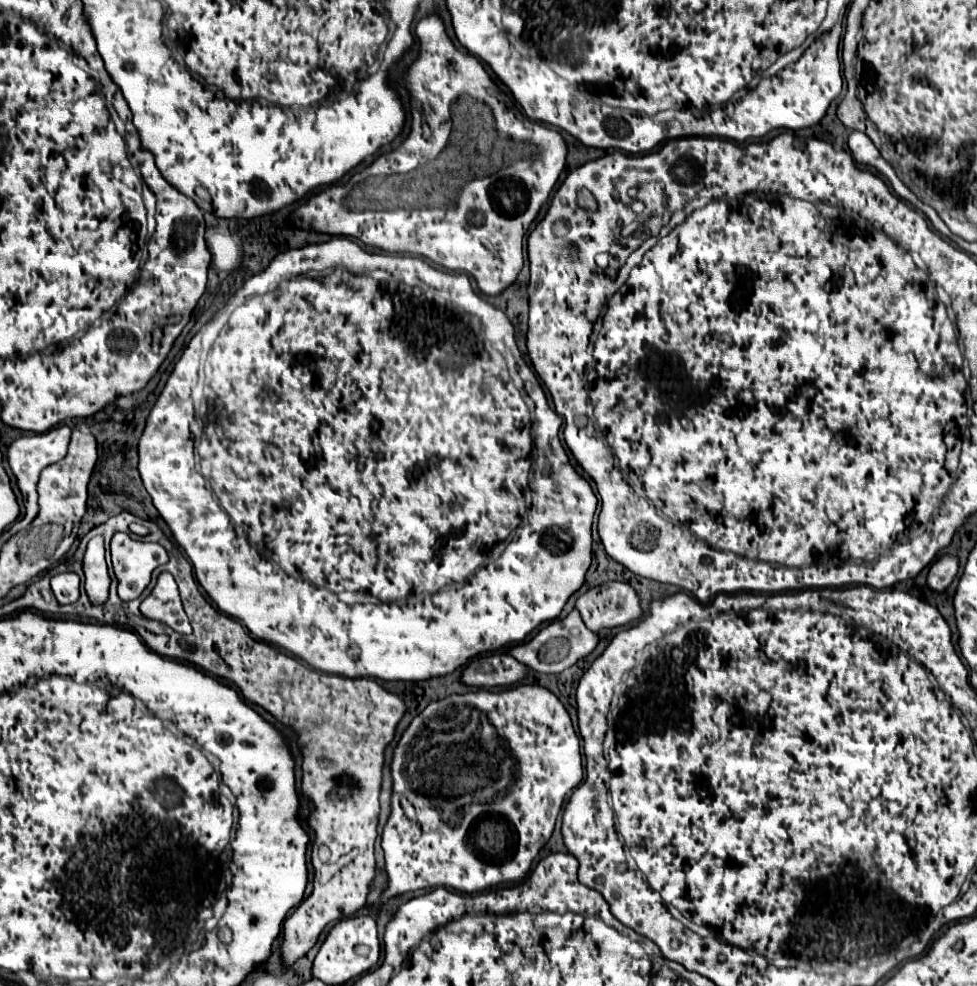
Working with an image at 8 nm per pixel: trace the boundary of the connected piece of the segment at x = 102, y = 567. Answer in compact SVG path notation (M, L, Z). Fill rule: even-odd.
M101 535L93 537L87 545L83 557L83 571L85 571L85 591L95 605L107 601L109 591L109 575L105 561L105 541Z

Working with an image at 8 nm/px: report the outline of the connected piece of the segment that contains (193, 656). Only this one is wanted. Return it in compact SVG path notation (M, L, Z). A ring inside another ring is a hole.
M123 511L95 531L113 535L115 531L129 531L131 523L149 525L151 533L145 539L157 541L167 549L169 563L165 563L163 569L177 579L185 613L193 623L193 633L179 635L163 623L139 623L145 619L139 611L141 601L119 601L119 611L105 613L105 623L133 627L155 653L191 663L211 675L235 683L247 701L263 707L277 721L297 733L297 745L303 755L301 791L313 805L307 825L315 833L315 845L321 843L329 847L329 859L323 861L319 849L311 851L311 865L315 871L313 891L285 921L279 949L283 967L291 969L317 943L327 923L351 917L367 905L377 871L373 845L377 839L385 747L393 741L397 723L403 719L407 705L403 697L385 691L375 679L346 678L303 667L297 659L277 647L253 639L247 627L239 621L225 613L219 615L219 611L201 595L189 561L177 551L177 545L155 529L155 525ZM117 615L125 615L127 623L113 623L119 619Z

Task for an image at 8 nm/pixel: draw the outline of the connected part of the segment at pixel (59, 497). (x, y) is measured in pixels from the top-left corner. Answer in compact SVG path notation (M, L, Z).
M73 431L71 443L69 443L69 453L65 459L59 463L45 467L43 475L39 479L39 515L37 519L41 523L59 523L63 527L63 541L51 551L51 557L47 563L57 563L73 545L77 533L79 533L79 523L83 515L87 513L87 483L93 473L93 467L97 463L97 441L91 433L81 433Z

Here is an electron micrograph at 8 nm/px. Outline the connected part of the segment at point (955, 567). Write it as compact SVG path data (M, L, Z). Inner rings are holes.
M943 555L943 557L939 557L939 559L931 565L929 575L927 575L927 585L929 585L929 589L931 589L931 591L937 591L937 593L945 591L945 589L949 587L949 583L955 579L957 571L959 571L959 561L957 561L957 557L953 557L953 555Z

